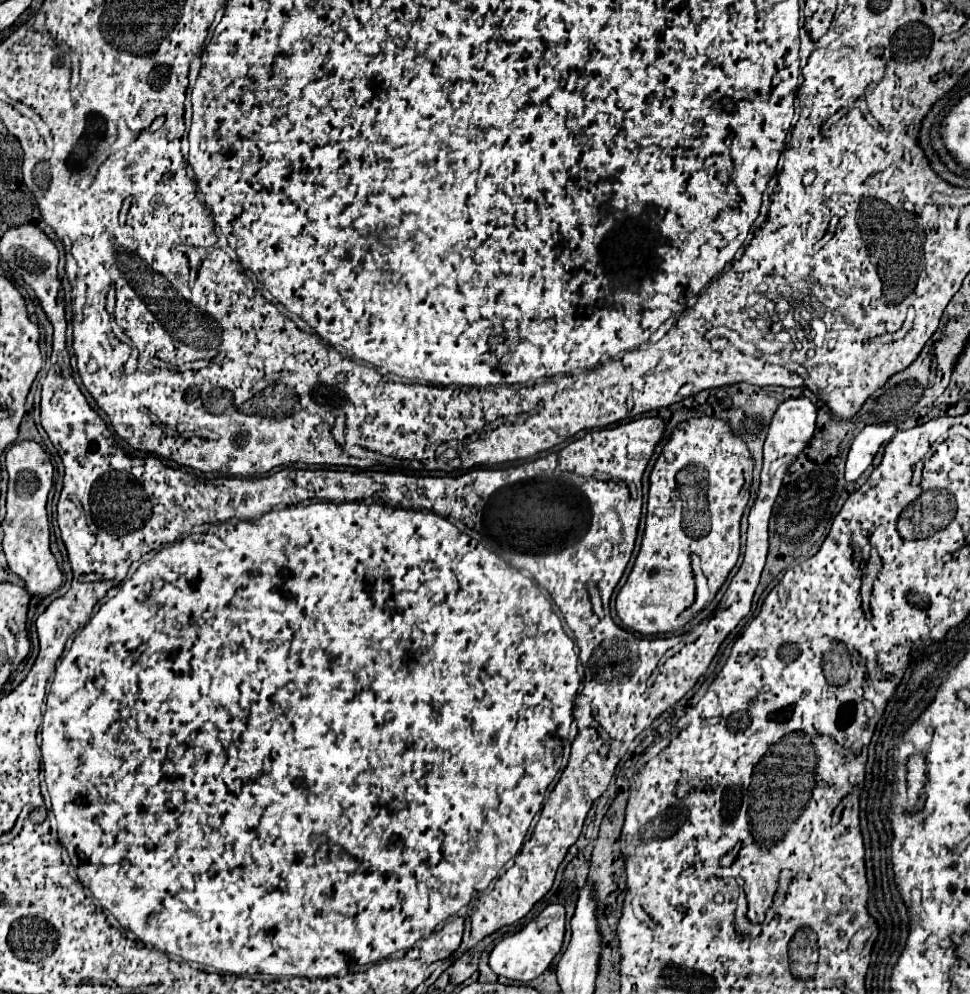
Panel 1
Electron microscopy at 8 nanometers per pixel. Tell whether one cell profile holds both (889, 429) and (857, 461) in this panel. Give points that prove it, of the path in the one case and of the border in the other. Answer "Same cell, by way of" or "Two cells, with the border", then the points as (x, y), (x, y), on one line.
Same cell, by way of (872, 444)

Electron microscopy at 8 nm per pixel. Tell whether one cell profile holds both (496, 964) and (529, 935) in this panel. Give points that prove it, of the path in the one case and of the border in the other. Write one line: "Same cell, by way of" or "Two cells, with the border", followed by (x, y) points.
Same cell, by way of (513, 950)

